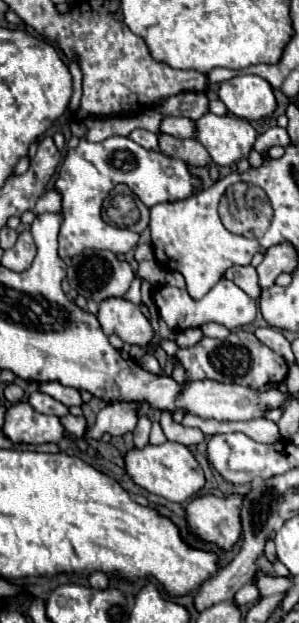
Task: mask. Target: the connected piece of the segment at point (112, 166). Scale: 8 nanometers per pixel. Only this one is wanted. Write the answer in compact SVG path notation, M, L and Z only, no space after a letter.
M110 136L100 144L80 140L74 150L68 150L62 168L58 172L58 180L54 190L62 194L62 212L64 222L60 228L60 258L72 258L84 248L104 248L116 254L128 252L138 244L138 234L120 228L108 228L104 232L102 220L103 202L116 184L126 184L148 208L160 202L176 202L184 200L198 188L198 180L188 172L188 166L178 160L164 156L160 152L148 152L138 146L134 140L124 136Z

